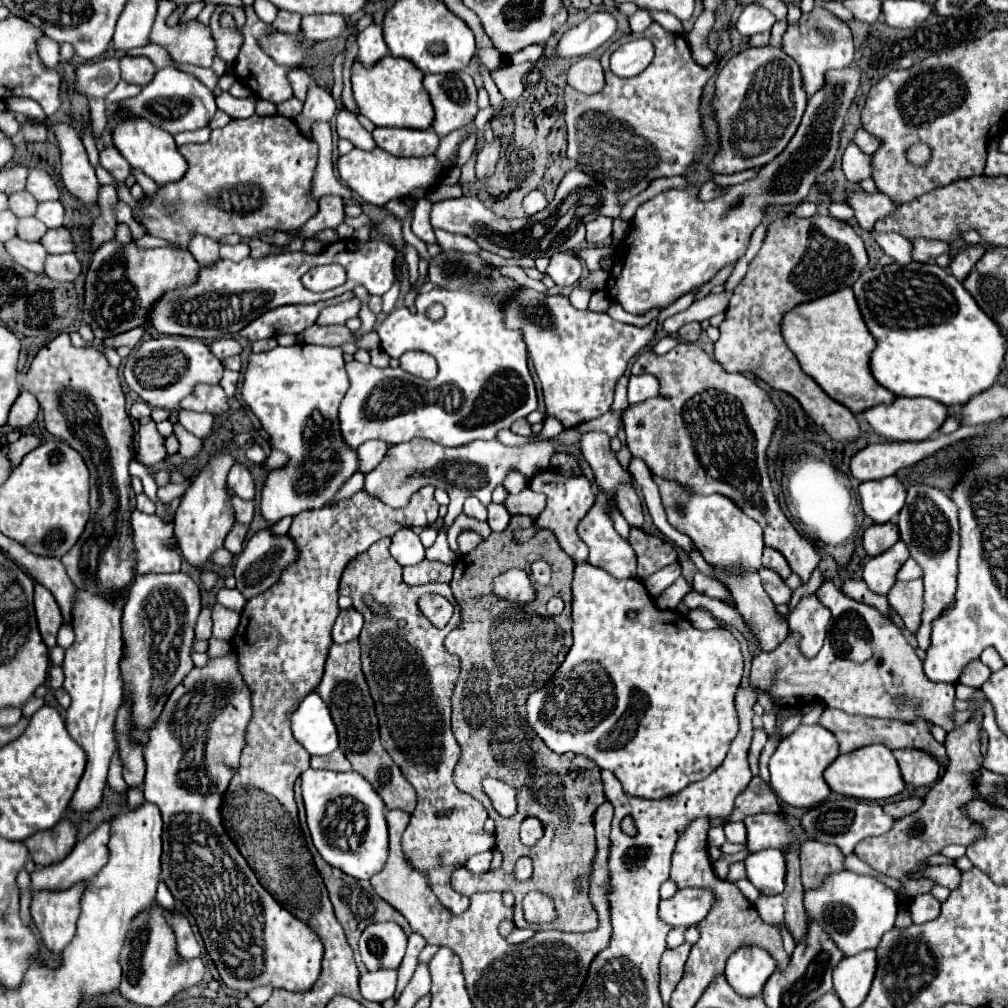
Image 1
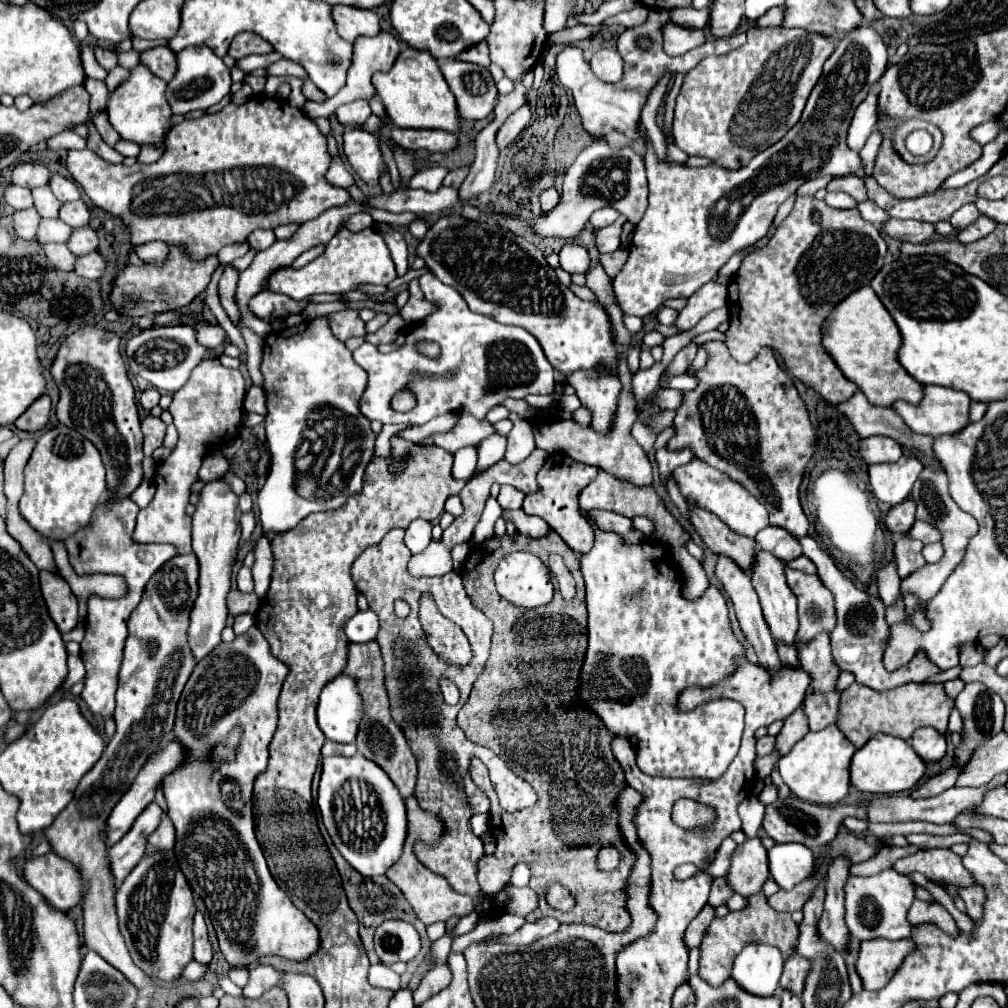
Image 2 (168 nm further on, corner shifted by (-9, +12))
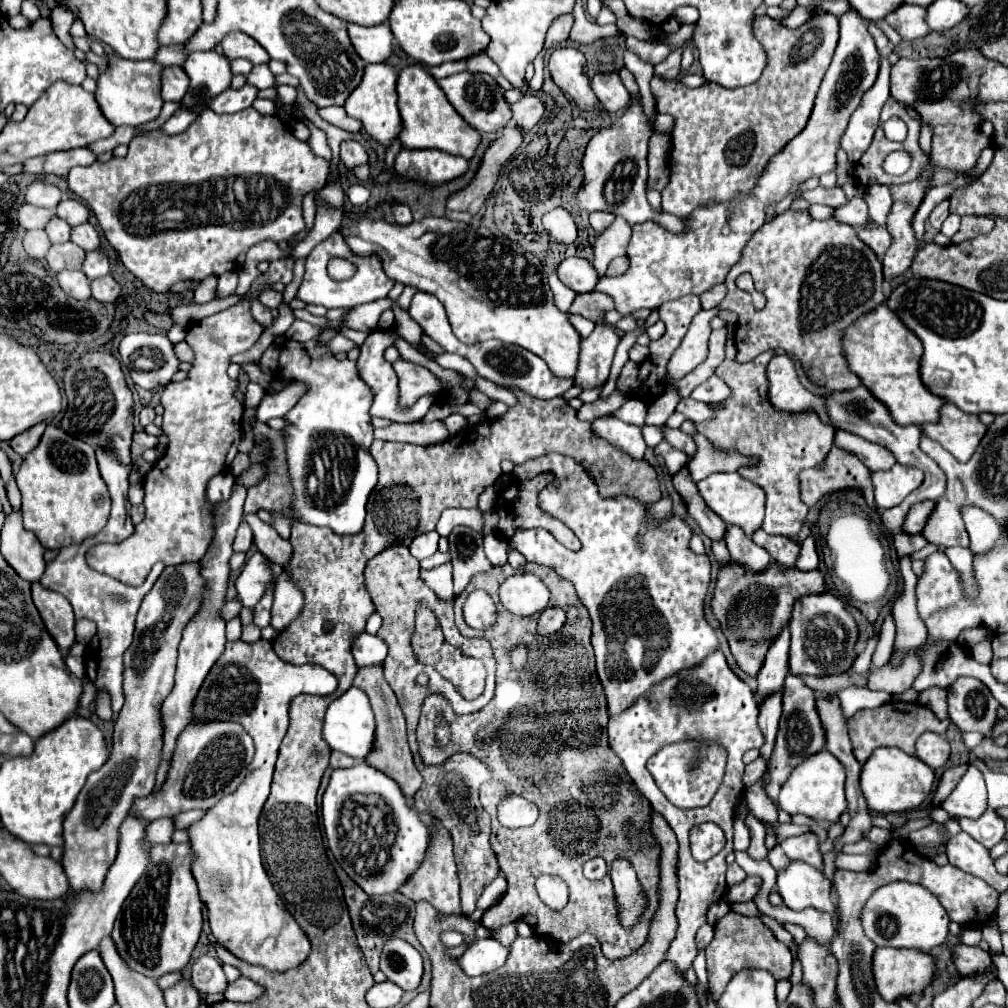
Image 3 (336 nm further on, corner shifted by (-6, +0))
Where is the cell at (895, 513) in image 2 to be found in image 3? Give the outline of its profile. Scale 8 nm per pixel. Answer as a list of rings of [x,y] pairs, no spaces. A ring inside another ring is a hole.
[[[924,500],[924,502],[914,504],[910,508],[908,516],[906,516],[906,522],[904,522],[902,530],[908,532],[908,534],[920,534],[920,530],[924,530],[924,526],[926,526],[926,522],[928,522],[934,506],[936,506],[934,500]]]

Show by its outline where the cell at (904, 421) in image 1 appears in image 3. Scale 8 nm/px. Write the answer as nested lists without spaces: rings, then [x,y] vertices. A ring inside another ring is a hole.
[[[950,402],[942,406],[942,418],[938,424],[924,424],[922,432],[942,444],[956,460],[968,462],[976,452],[976,446],[988,432],[988,426],[978,420],[976,414],[966,414]]]

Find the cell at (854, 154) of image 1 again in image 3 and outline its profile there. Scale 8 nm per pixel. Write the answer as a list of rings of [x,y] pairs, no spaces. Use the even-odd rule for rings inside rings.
[[[880,64],[880,74],[872,90],[864,94],[862,104],[852,114],[850,124],[840,140],[840,146],[846,150],[848,160],[852,164],[856,164],[870,146],[872,136],[880,126],[880,110],[888,98],[890,98],[890,64]]]

